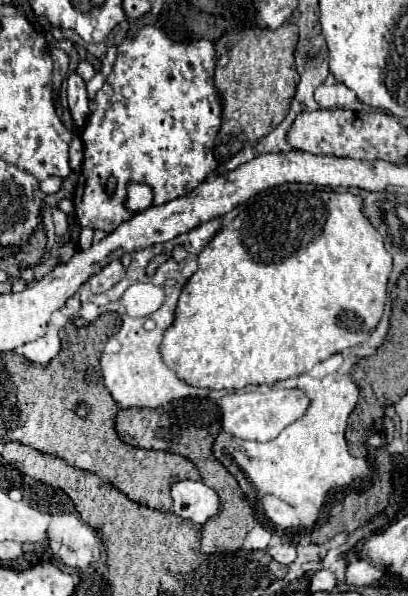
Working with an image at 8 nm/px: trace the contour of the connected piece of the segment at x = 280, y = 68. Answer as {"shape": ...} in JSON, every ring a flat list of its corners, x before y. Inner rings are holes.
{"shape":[[290,21,274,31,260,27,238,27,224,33,214,43,218,59,214,85,224,103,222,129,216,139,216,150,220,155,234,155,238,149,254,145,286,117,300,79,294,65,296,43,298,27]]}

